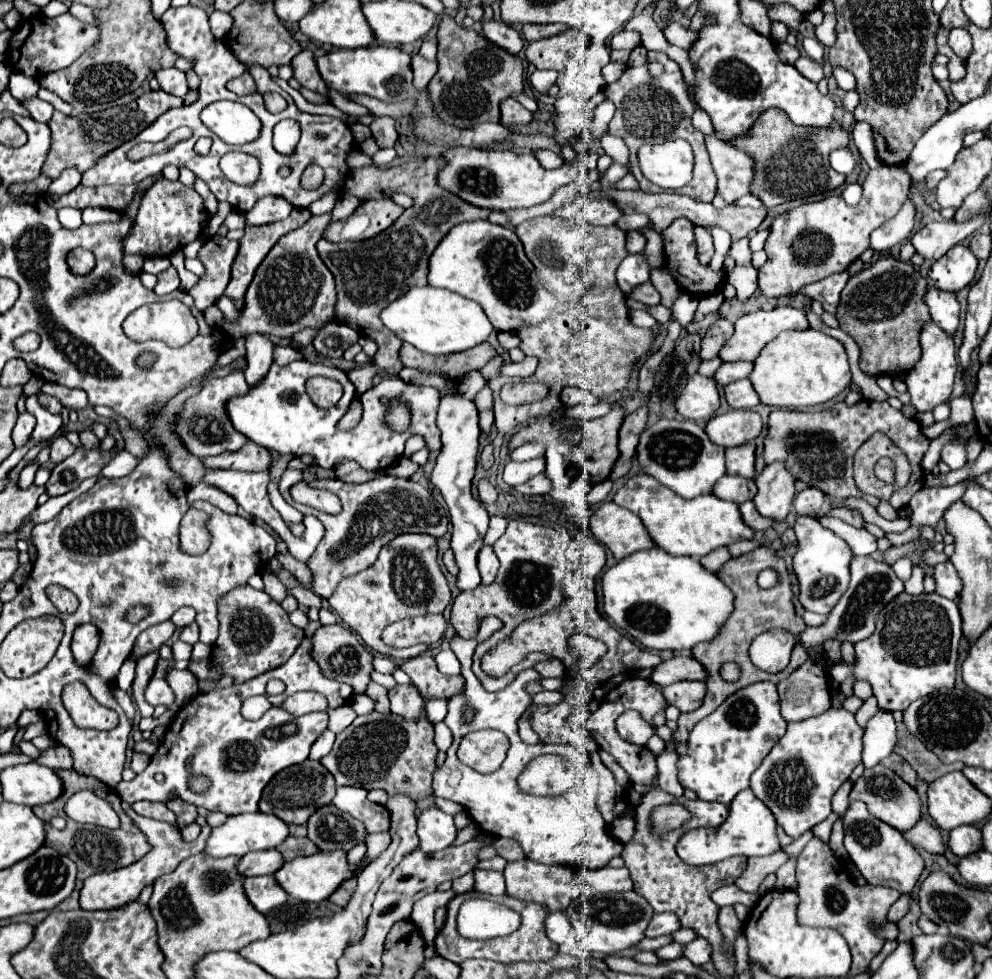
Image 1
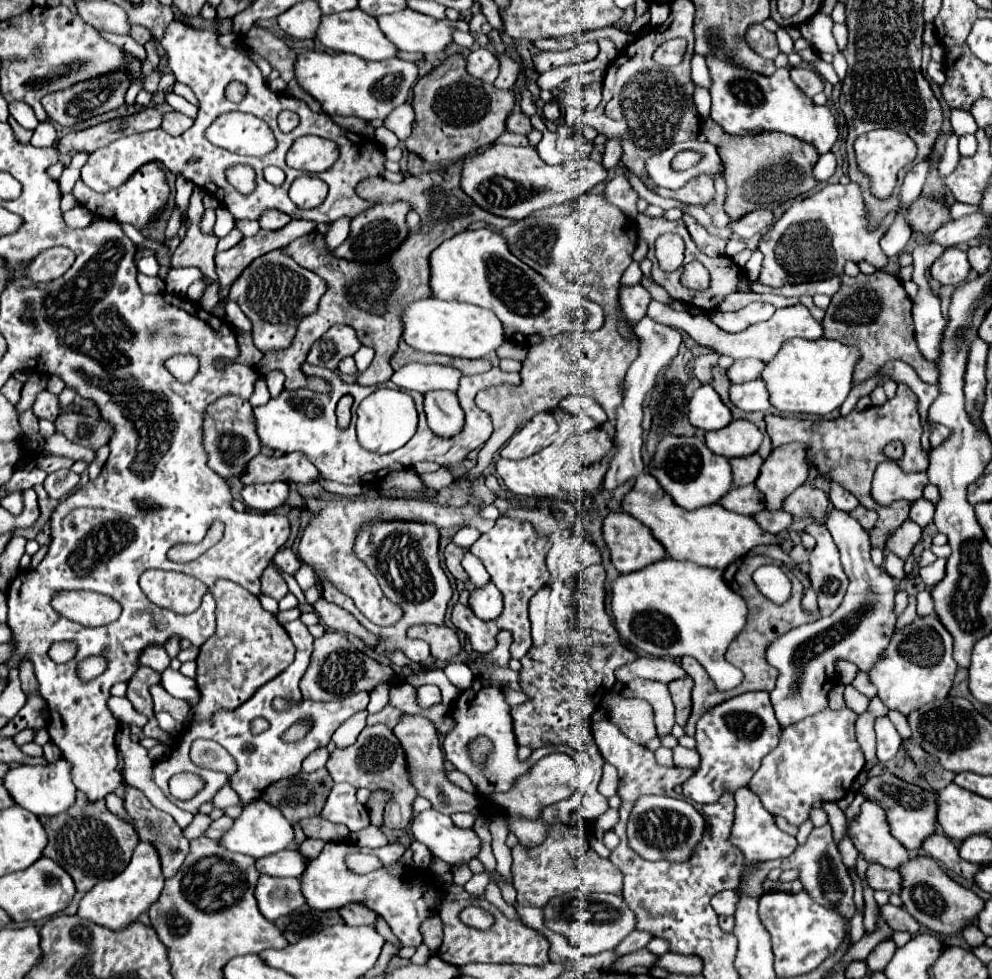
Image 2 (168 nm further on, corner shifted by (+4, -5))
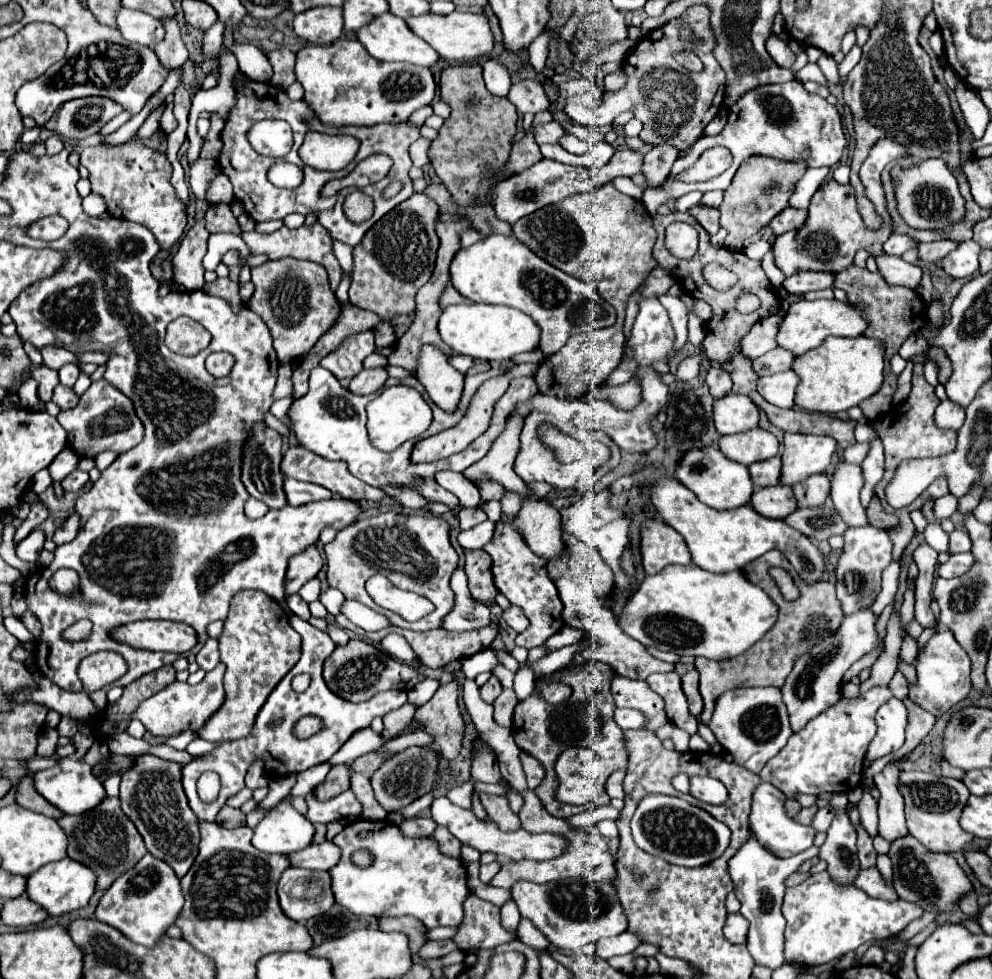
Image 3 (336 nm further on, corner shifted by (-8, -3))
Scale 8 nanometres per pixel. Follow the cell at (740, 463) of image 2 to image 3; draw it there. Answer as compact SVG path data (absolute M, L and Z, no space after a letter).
M775 455L773 459L753 463L753 465L749 465L749 473L751 473L753 481L765 481L765 483L753 483L755 489L777 485L779 477L781 477L781 457Z

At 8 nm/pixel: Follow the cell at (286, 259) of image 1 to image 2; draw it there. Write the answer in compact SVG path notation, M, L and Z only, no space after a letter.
M275 249L267 255L257 257L241 277L231 285L229 301L235 301L241 311L249 317L255 333L253 343L259 351L285 349L295 337L299 321L317 311L319 299L325 295L327 283L305 267L297 265L291 255Z

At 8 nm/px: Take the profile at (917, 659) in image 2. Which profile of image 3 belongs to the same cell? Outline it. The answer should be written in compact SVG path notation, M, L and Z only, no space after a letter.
M947 629L937 631L929 639L929 643L925 645L925 651L917 657L915 667L917 667L919 683L909 687L909 697L915 703L919 703L923 709L933 713L935 717L941 717L943 713L947 713L951 707L955 707L959 701L963 701L969 695L969 691L971 691L969 657L959 647L959 643L951 635L951 631L947 631Z

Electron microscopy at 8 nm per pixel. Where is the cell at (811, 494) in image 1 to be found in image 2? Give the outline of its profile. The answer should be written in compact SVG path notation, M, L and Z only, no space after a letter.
M801 485L795 489L785 501L783 501L783 511L791 513L793 517L799 519L823 519L829 509L829 497L825 491L813 487L813 485Z

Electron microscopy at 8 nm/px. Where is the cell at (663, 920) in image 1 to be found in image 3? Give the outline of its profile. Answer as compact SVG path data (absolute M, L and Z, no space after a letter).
M625 931L617 937L607 937L607 939L599 939L597 943L597 955L601 959L609 959L615 955L627 955L633 953L633 949L639 945L639 939L635 939L633 933Z

